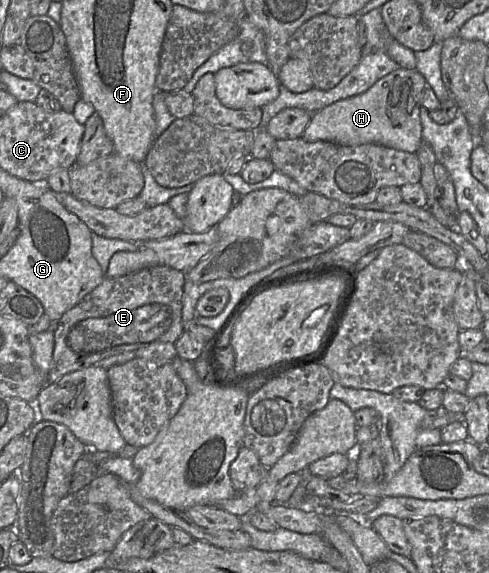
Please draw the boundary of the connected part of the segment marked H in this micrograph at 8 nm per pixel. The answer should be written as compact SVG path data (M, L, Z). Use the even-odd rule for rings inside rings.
M399 68L376 81L365 92L313 113L302 137L309 142L322 140L342 146L375 143L416 153L423 143L420 107L426 86L425 78L416 69Z

